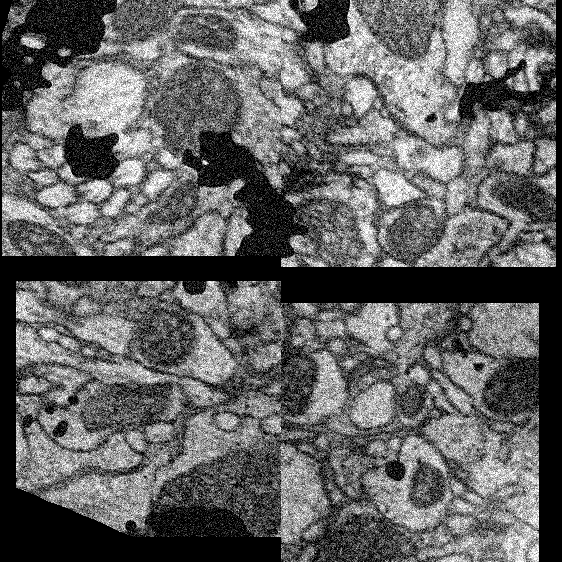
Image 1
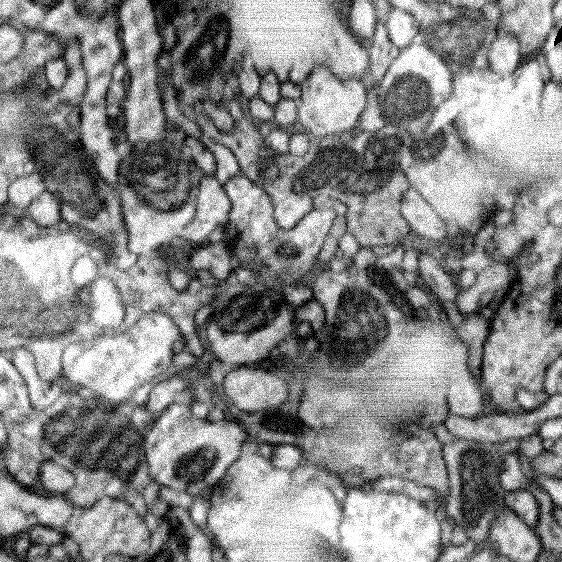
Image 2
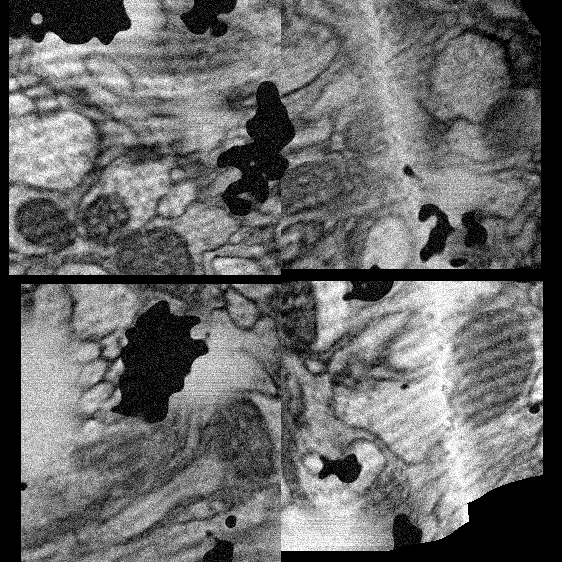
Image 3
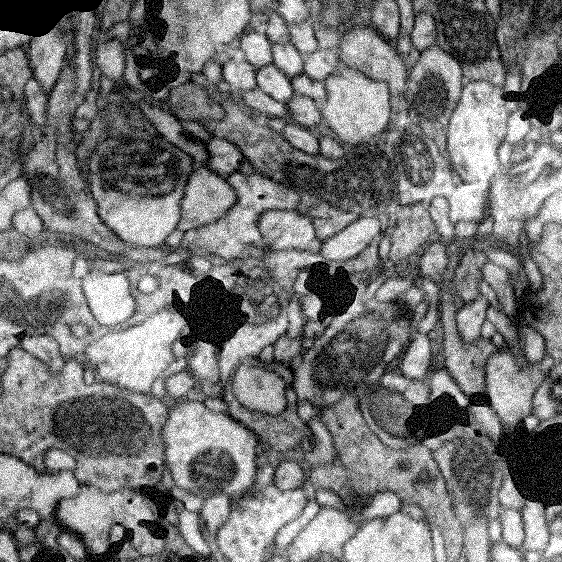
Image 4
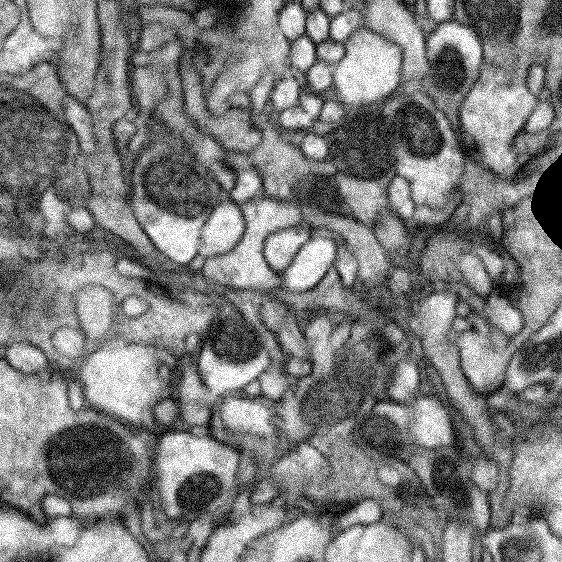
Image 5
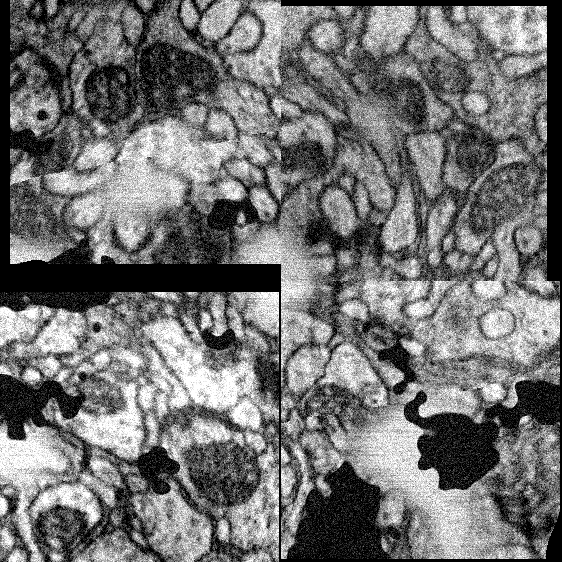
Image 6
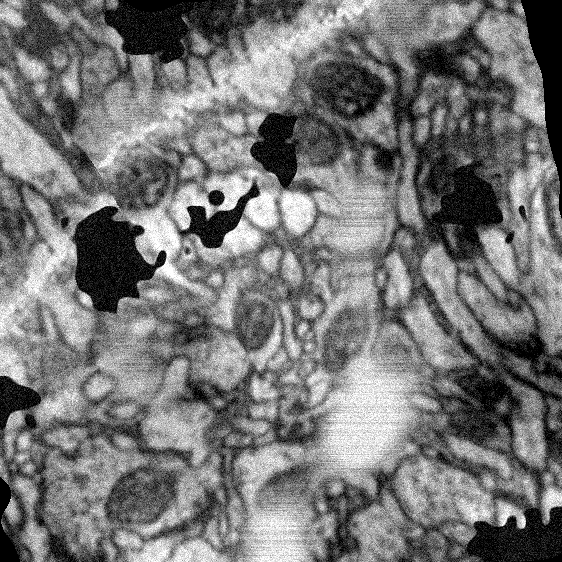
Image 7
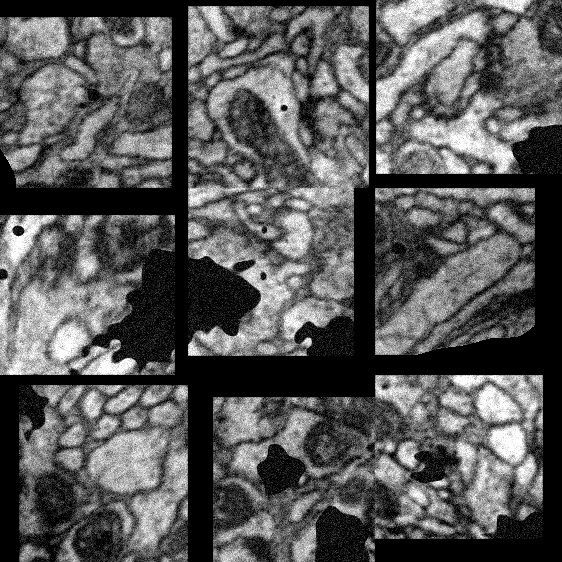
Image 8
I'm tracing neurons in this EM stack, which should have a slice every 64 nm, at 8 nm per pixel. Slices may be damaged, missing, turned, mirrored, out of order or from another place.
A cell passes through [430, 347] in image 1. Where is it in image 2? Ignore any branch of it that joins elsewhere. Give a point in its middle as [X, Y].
[302, 475]

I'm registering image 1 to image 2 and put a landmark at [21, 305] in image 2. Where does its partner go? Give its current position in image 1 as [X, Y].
[239, 474]

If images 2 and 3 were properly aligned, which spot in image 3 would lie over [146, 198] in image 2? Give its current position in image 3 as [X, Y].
[271, 449]

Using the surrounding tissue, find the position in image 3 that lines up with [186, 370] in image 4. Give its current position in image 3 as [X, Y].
[383, 360]

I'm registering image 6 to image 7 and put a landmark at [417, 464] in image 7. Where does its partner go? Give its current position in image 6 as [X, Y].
[525, 48]

